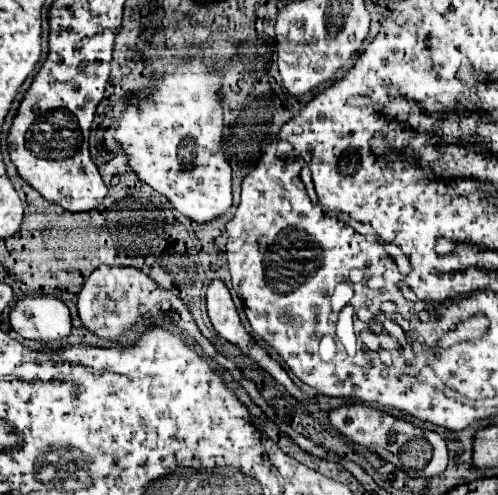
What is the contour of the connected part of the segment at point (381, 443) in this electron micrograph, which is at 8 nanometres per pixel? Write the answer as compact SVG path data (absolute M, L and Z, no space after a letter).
M350 405L330 411L330 425L338 429L348 441L354 441L366 447L370 453L376 453L384 461L390 461L394 467L404 471L408 477L438 477L448 467L448 449L444 439L428 429L414 427L408 421L394 419L376 409L364 405Z

